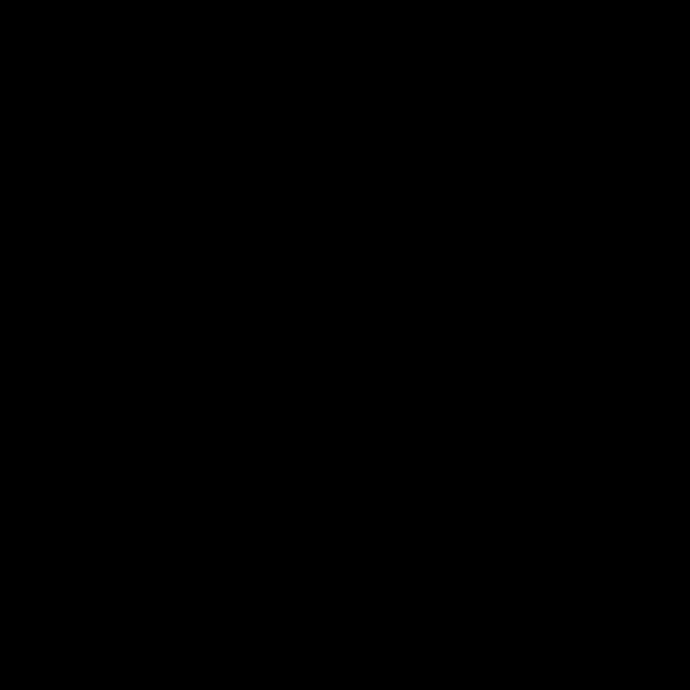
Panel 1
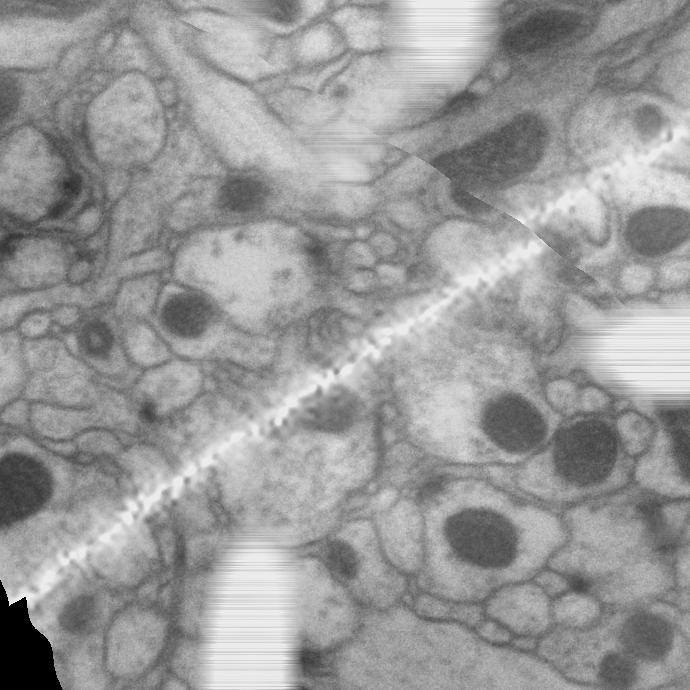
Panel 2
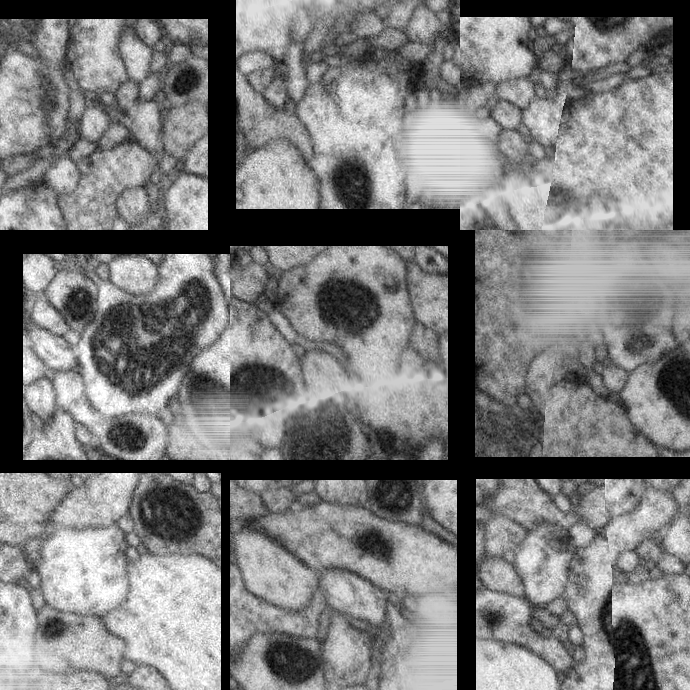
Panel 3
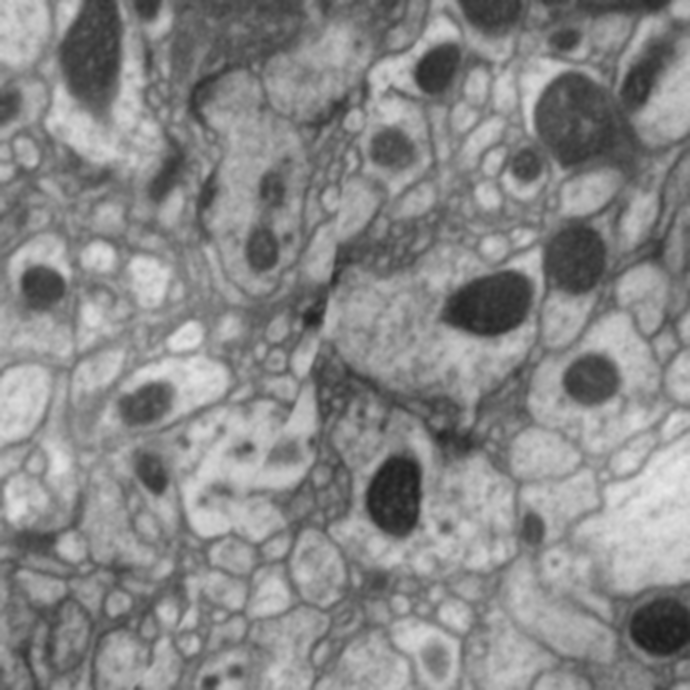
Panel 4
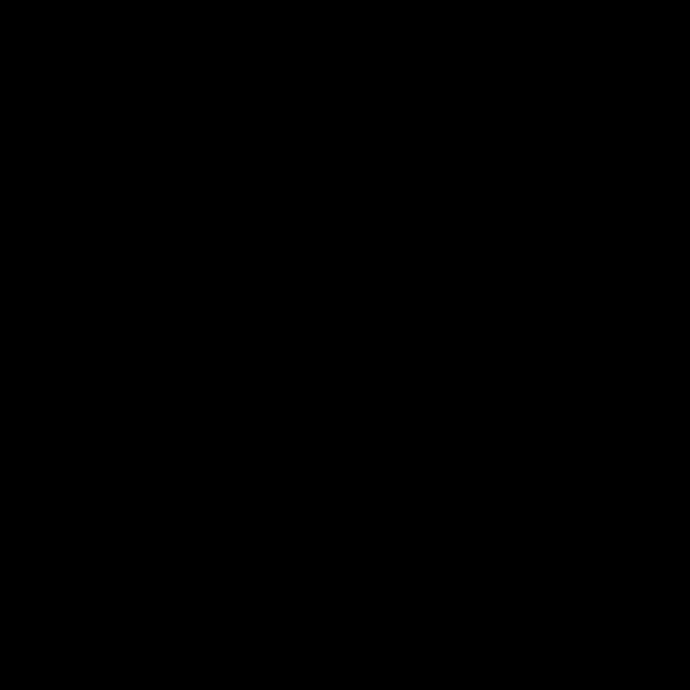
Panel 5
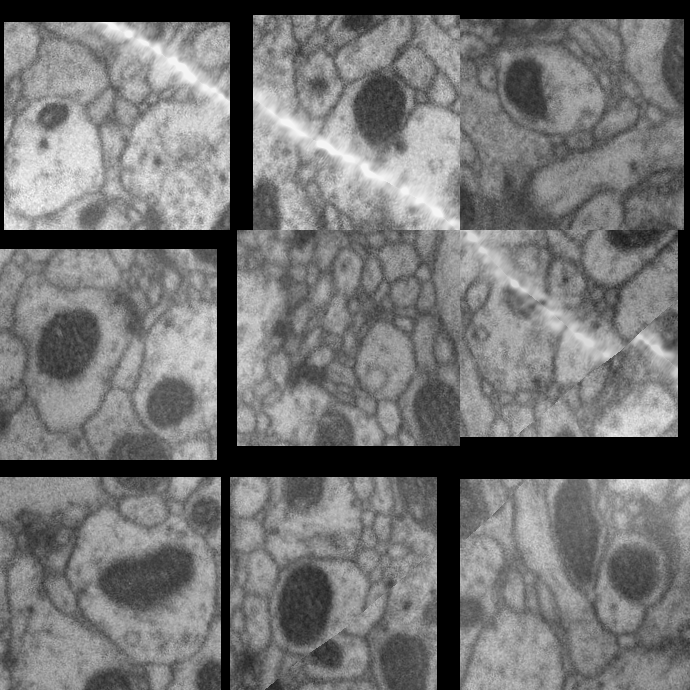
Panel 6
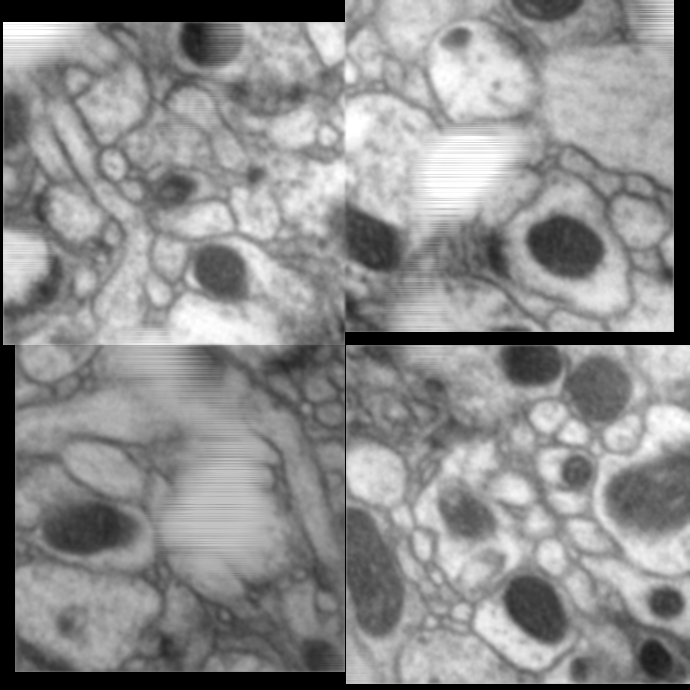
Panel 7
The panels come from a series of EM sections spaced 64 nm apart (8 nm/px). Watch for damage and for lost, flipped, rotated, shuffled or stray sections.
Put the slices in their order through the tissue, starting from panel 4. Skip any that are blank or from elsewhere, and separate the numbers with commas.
4, 3, 2, 7, 6

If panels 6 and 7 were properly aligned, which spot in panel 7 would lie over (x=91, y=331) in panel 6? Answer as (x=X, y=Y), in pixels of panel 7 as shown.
(x=540, y=249)

